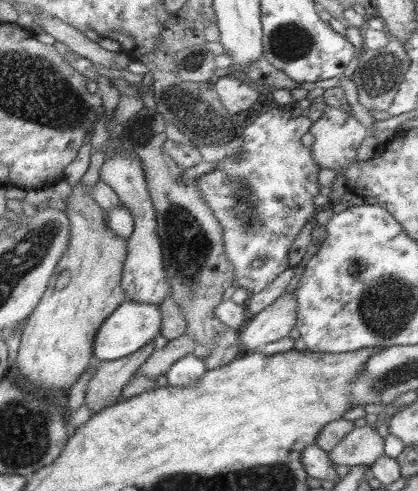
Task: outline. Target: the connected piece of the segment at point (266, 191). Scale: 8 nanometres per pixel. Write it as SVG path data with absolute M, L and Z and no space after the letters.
M280 106L273 108L244 129L242 150L237 155L225 156L210 172L195 180L202 201L224 229L224 249L236 273L235 285L248 290L250 295L267 288L290 268L288 255L292 244L319 211L314 198L321 193L322 186L318 183L321 166L313 159L311 147L302 144L302 136L308 134L313 121L313 116L296 115Z

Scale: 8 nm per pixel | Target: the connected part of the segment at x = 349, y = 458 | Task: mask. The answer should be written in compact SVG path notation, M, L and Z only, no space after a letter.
M370 425L354 427L328 453L333 466L371 465L384 455L384 438Z

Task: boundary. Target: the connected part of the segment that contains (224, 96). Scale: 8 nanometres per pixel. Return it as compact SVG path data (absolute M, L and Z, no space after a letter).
M229 74L214 80L213 87L216 89L224 108L227 108L232 116L252 108L265 92L257 86L250 87L245 82L230 77Z

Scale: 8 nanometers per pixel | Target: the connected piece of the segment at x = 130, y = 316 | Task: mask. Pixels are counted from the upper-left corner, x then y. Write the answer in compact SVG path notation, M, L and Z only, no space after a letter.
M127 298L98 329L94 338L94 360L116 360L134 354L160 336L160 329L161 312L157 304Z

